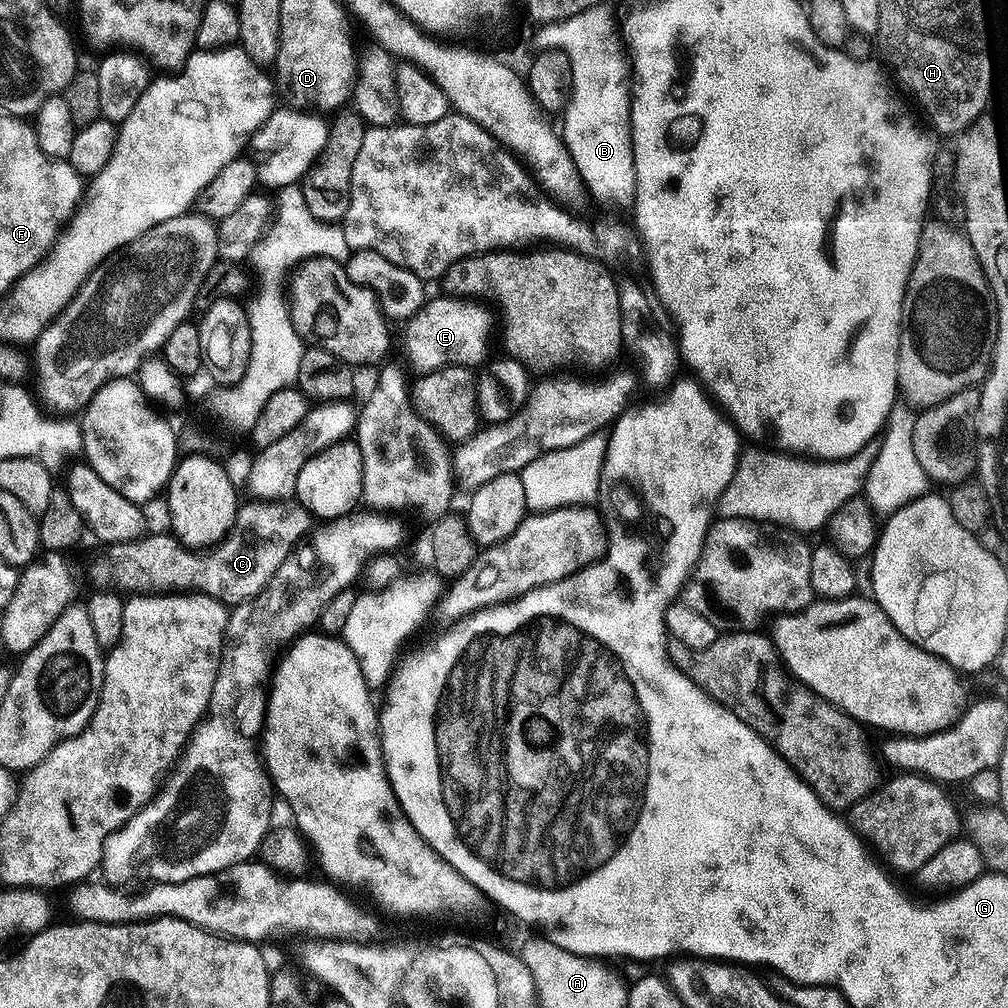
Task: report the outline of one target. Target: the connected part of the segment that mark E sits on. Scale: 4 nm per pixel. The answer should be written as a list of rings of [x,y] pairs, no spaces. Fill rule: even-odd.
[[[440,294],[437,300],[425,299],[424,305],[402,324],[407,367],[412,367],[413,373],[423,374],[448,364],[462,364],[471,369],[483,365],[489,355],[488,335],[492,332],[492,318],[482,307],[481,303],[447,294]]]

